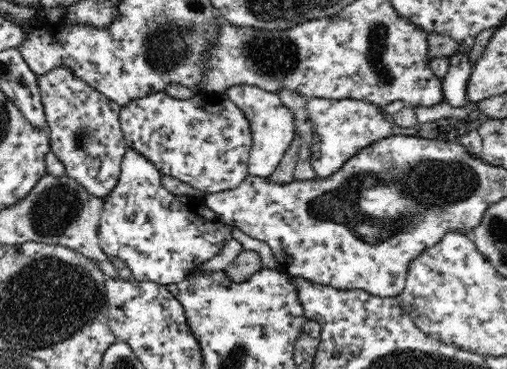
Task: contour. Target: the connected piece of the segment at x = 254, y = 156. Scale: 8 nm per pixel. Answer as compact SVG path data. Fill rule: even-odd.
M254 85L229 87L225 93L246 114L250 124L253 142L247 163L249 175L267 178L276 171L283 155L288 151L294 135L297 133L293 111L285 106L276 92L266 91Z

